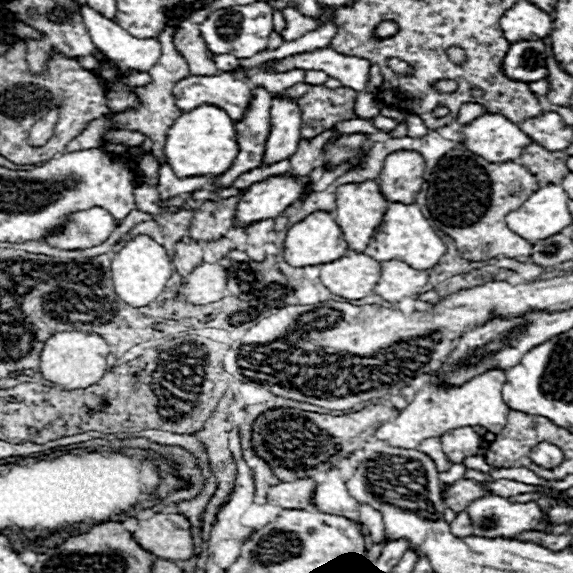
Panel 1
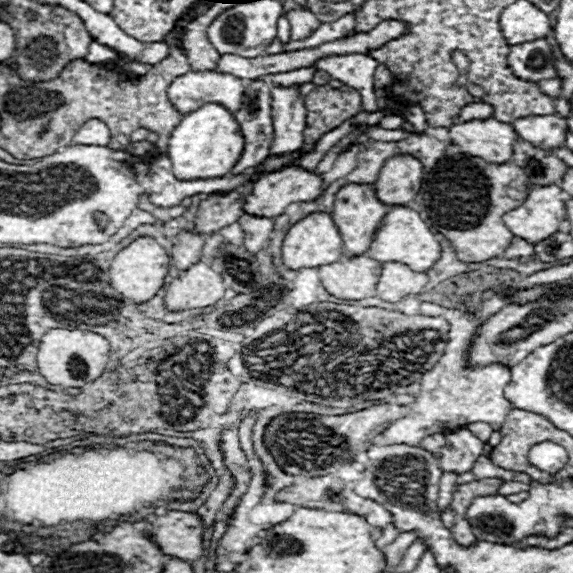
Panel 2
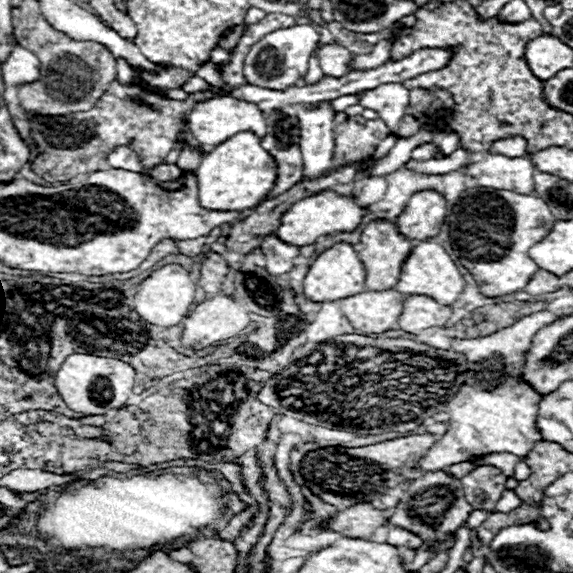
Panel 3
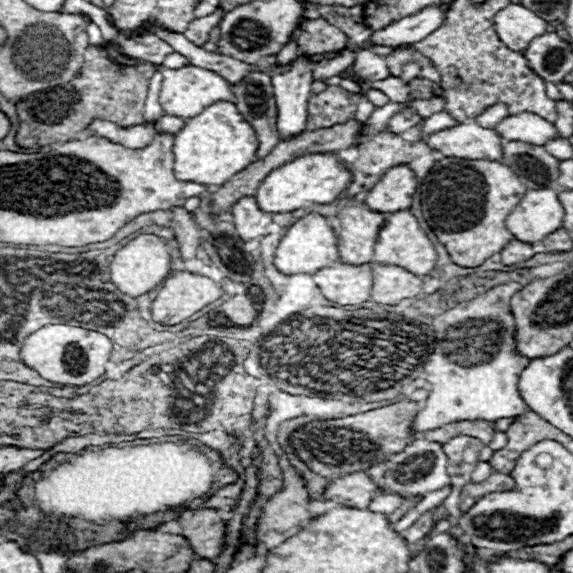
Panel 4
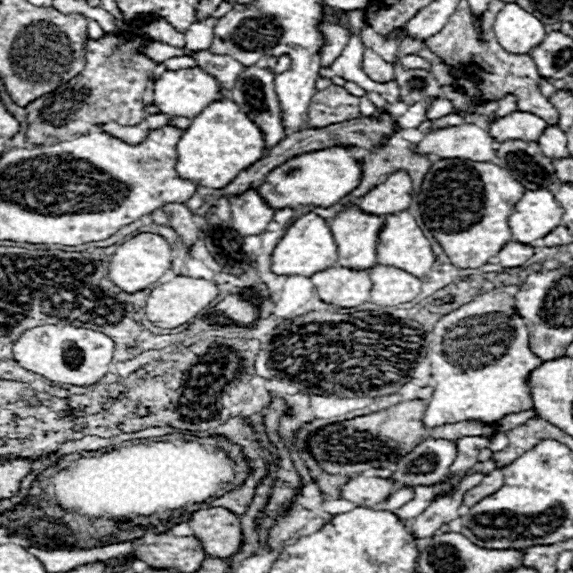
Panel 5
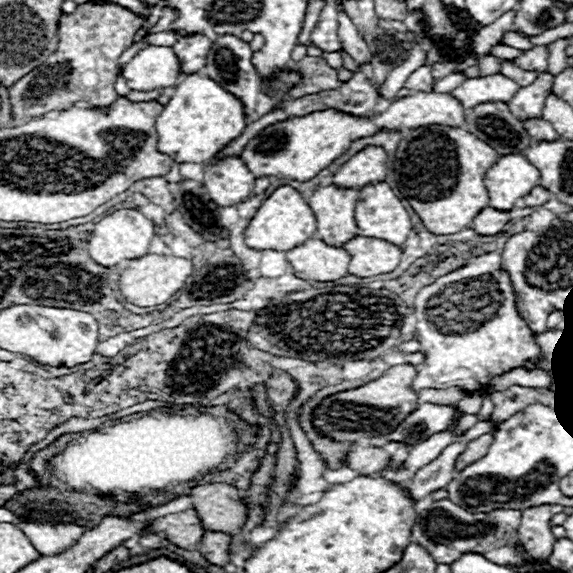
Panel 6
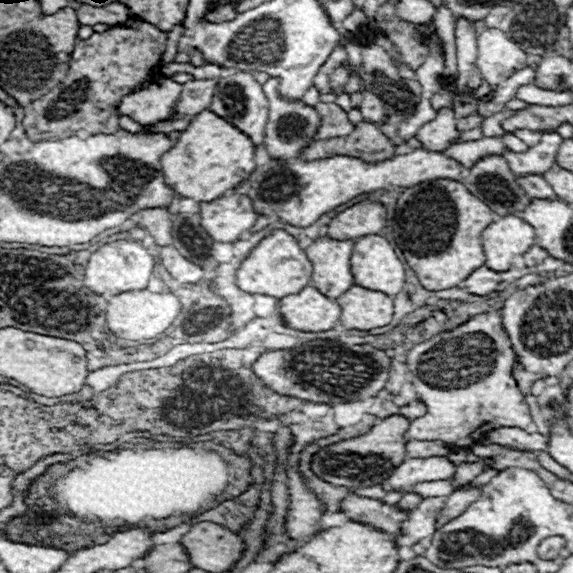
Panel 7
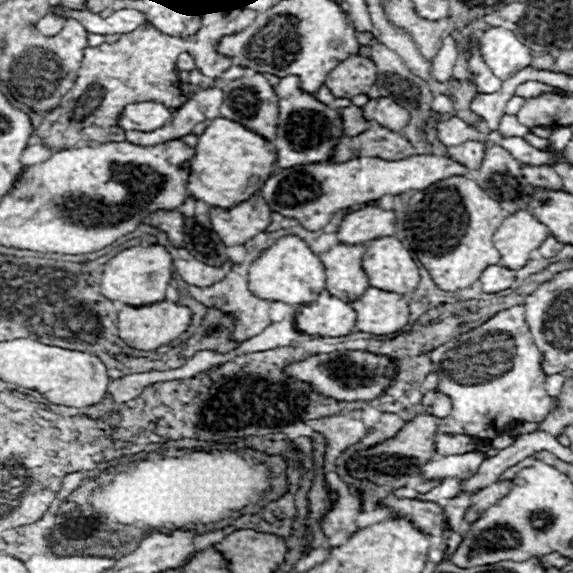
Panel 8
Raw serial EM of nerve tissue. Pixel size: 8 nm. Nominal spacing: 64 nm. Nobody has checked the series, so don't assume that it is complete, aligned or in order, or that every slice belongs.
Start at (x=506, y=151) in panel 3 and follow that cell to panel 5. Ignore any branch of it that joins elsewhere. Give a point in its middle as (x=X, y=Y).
(x=509, y=105)

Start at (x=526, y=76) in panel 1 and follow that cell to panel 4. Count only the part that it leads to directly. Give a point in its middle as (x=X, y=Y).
(x=552, y=59)

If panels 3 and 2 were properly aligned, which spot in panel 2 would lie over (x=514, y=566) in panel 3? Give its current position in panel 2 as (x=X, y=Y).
(x=491, y=534)

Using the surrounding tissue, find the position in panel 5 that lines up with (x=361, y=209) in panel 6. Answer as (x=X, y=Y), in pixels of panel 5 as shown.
(x=383, y=240)

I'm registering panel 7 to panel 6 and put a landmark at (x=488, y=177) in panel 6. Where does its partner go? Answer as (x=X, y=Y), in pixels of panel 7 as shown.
(x=487, y=236)

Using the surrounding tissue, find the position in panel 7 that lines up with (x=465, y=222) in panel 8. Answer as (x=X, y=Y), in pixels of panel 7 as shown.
(x=452, y=224)

